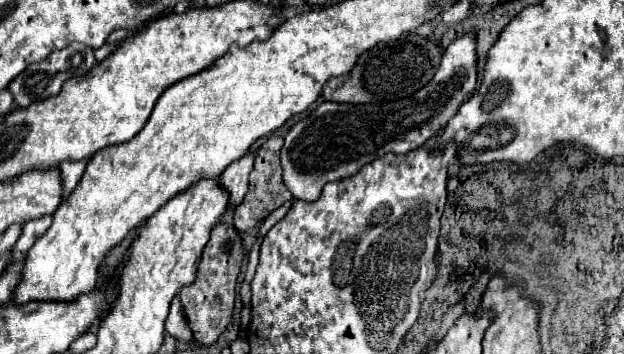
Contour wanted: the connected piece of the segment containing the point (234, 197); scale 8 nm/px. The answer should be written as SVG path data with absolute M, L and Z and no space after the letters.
M249 151L245 157L237 159L235 163L231 163L223 173L221 173L221 185L229 191L231 195L231 205L239 205L249 189L249 173L251 173L251 165L255 161L255 155Z

